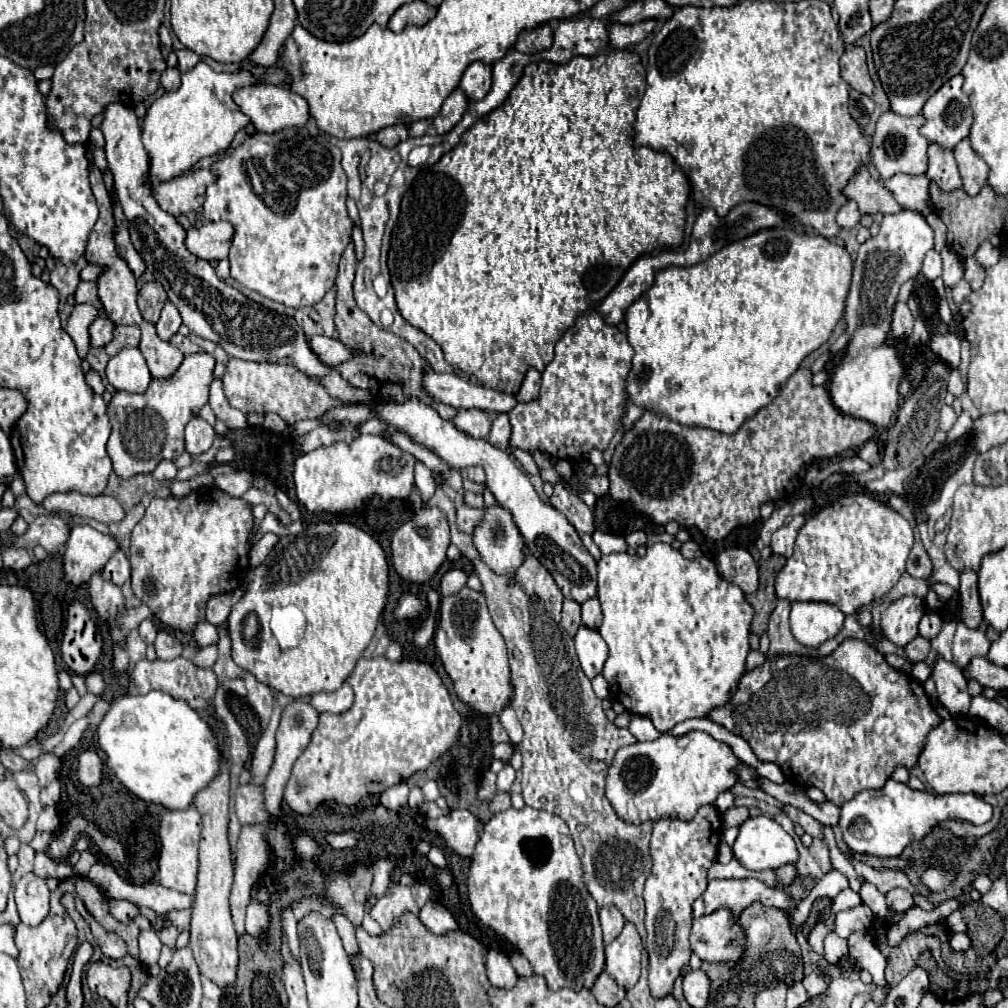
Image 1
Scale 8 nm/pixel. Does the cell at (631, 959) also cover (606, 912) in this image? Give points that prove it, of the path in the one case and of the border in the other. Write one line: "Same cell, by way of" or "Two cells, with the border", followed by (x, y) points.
Two cells, with the border (606, 946), (609, 945), (611, 941), (614, 941), (621, 934), (621, 931), (623, 931), (623, 927), (625, 926), (626, 922)

